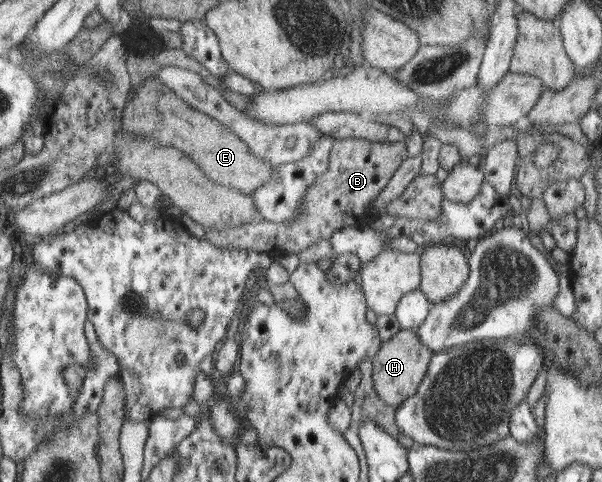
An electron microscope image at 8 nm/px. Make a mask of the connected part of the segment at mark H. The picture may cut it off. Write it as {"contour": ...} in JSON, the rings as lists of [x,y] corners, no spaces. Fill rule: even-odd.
{"contour":[[[399,330],[389,340],[382,341],[378,354],[372,358],[375,389],[379,397],[394,407],[399,406],[406,398],[411,398],[428,372],[428,364],[433,356],[435,354],[420,341],[415,330]]]}

